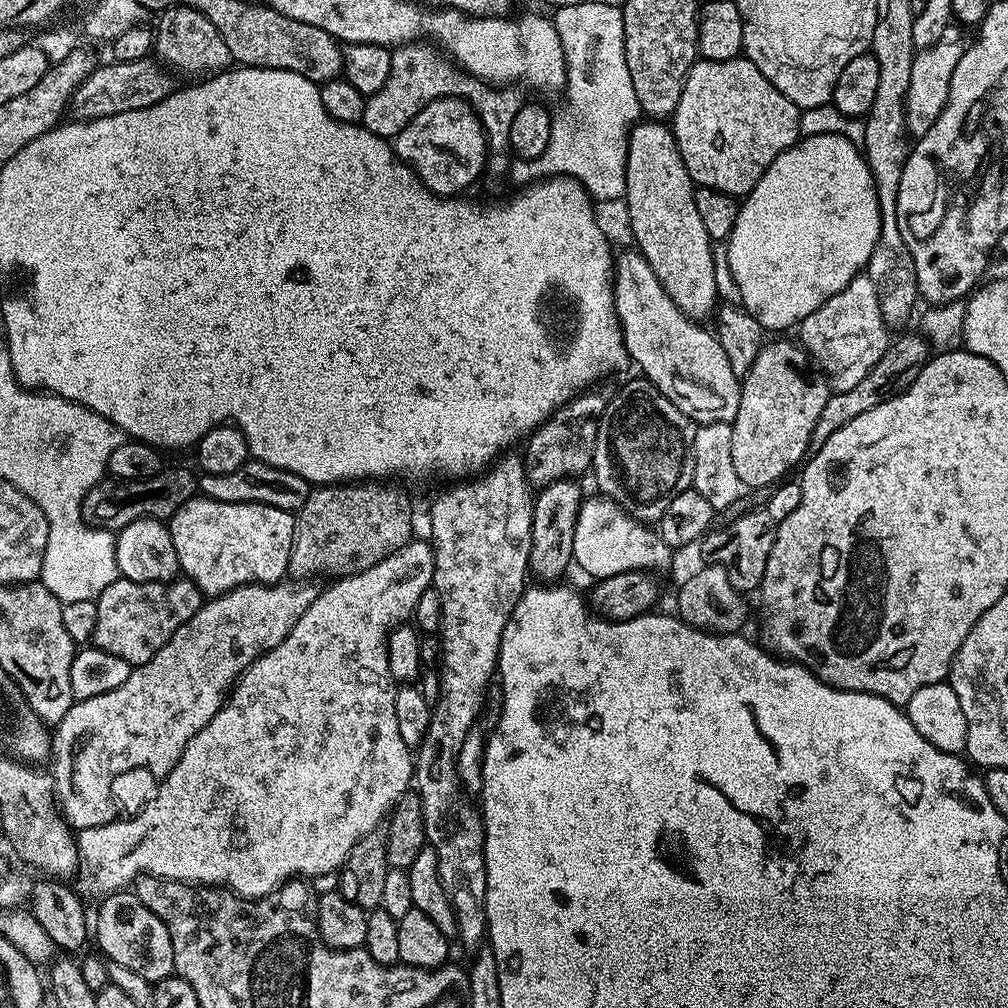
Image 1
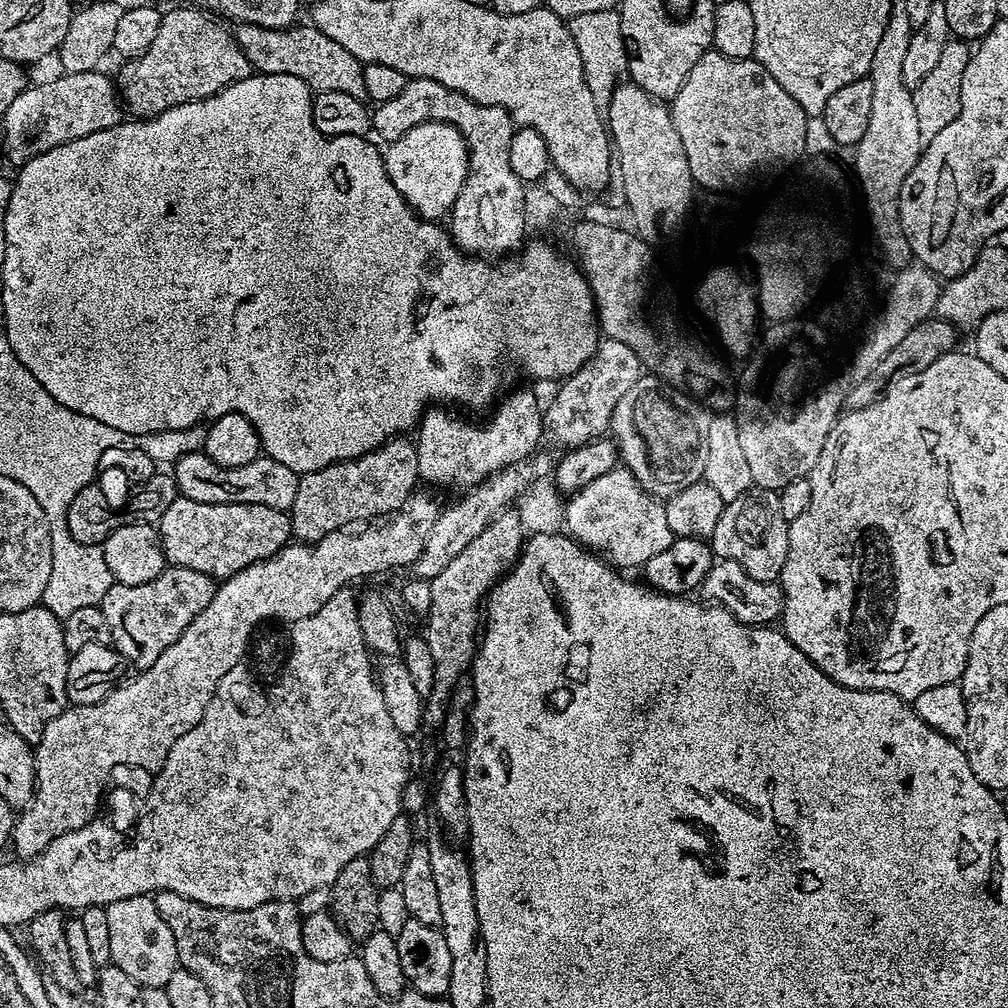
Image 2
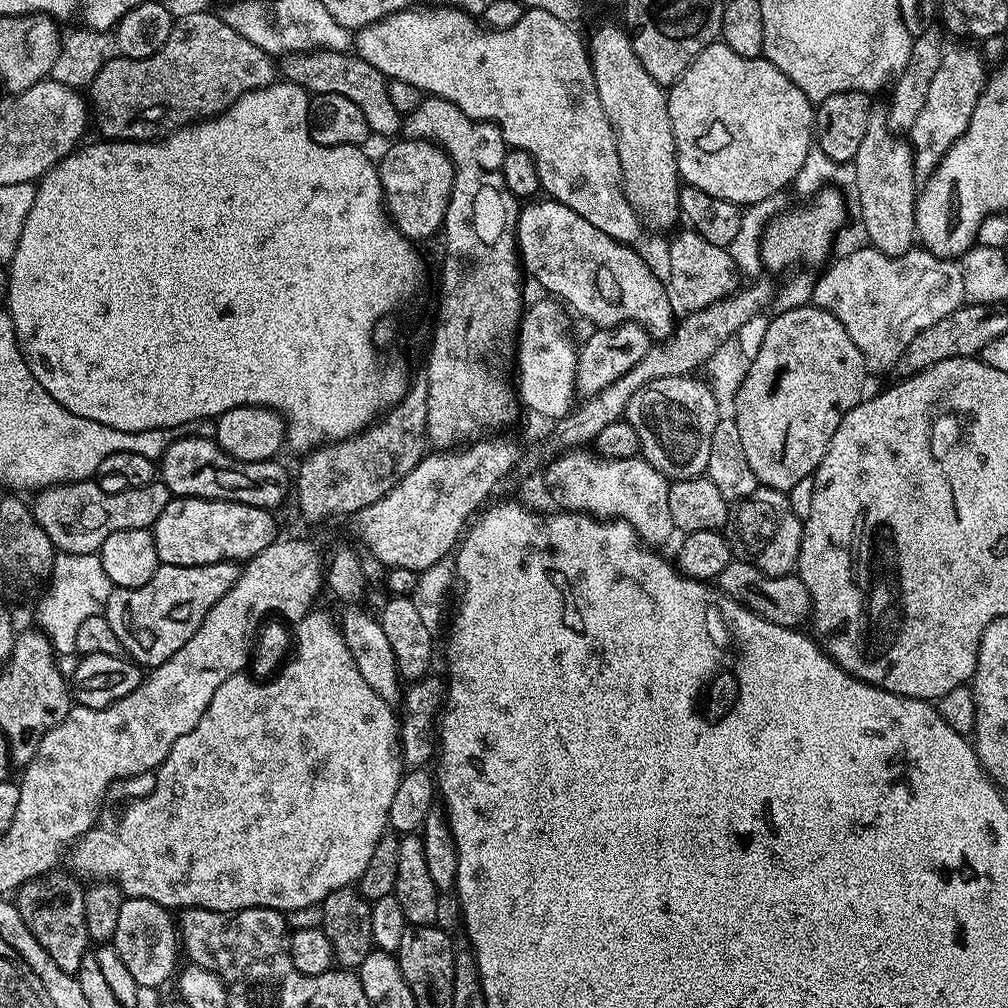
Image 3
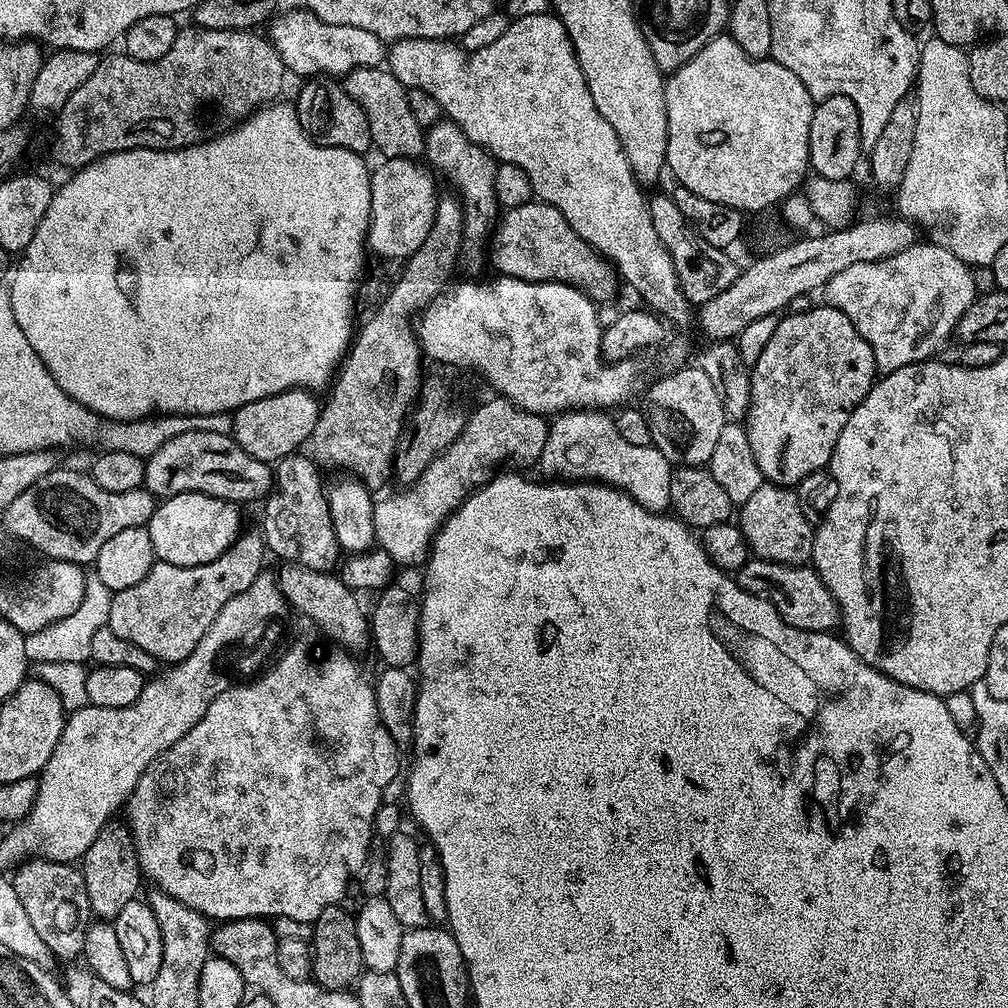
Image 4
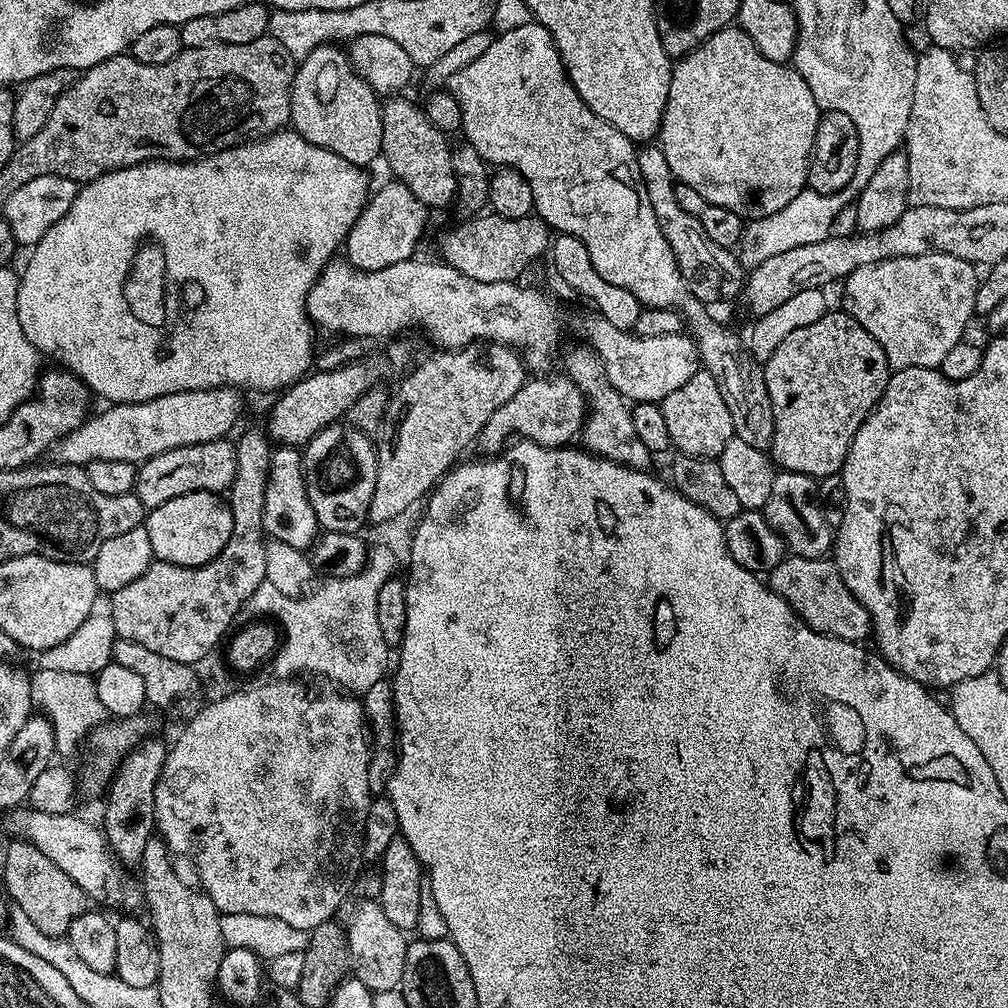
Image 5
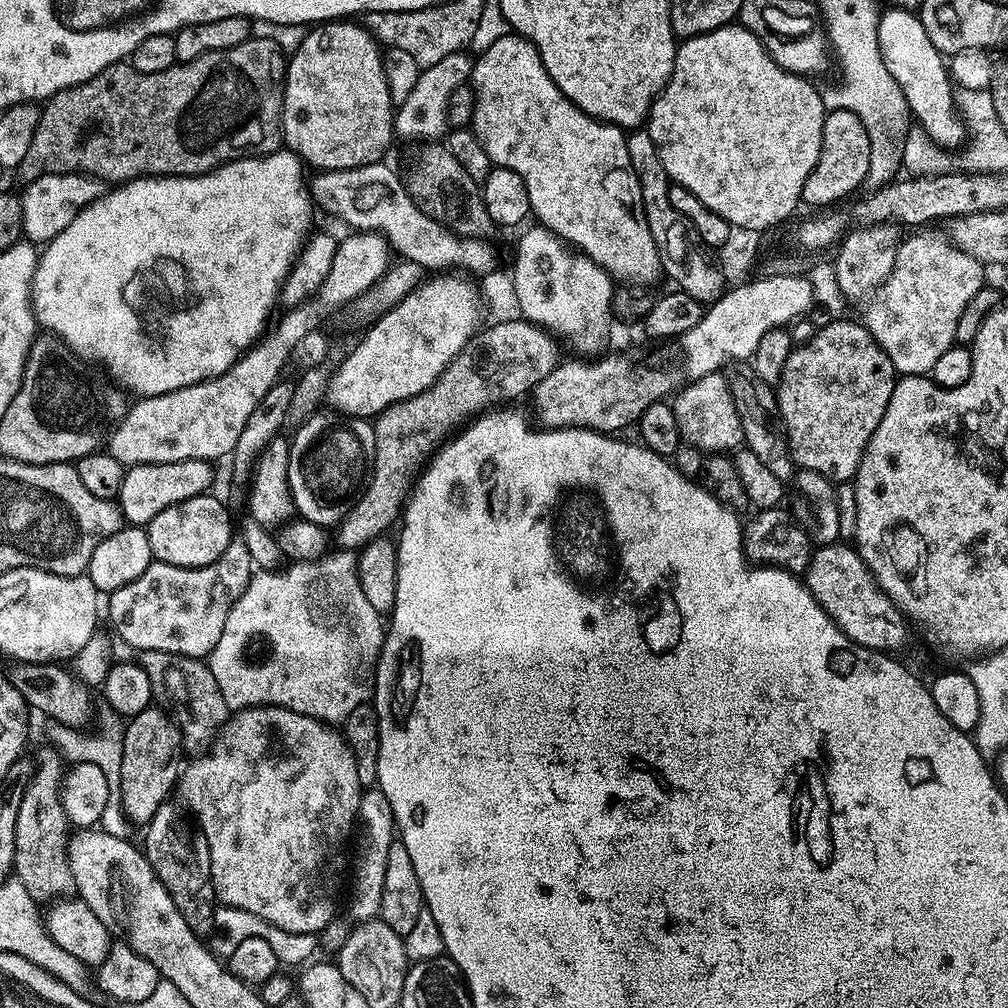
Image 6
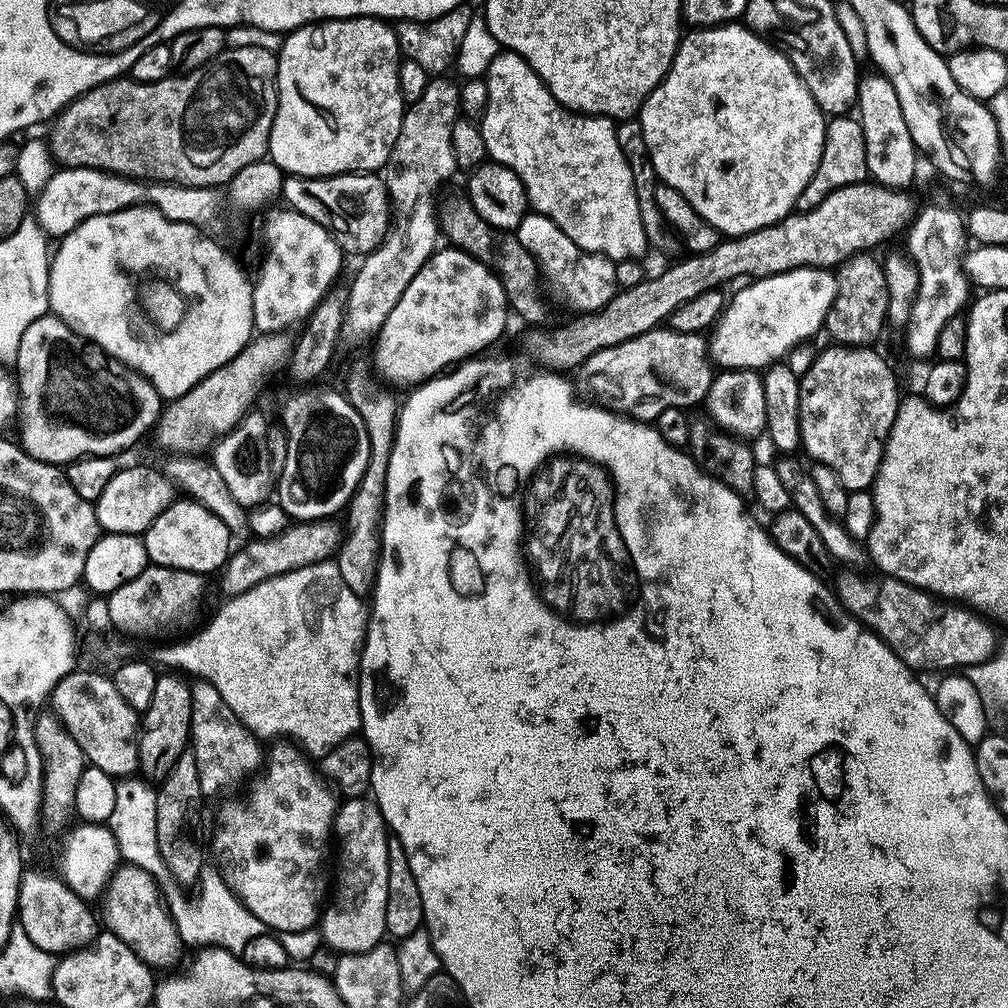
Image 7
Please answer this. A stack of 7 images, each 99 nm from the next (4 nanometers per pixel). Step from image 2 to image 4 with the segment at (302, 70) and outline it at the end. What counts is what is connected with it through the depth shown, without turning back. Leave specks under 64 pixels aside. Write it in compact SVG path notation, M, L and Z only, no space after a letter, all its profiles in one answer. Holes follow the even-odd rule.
M387 67L354 69L343 77L342 83L346 94L362 106L366 118L370 122L370 134L375 151L381 152L381 157L389 160L396 158L420 158L424 156L425 129L420 127L418 118L410 111L408 89L394 78Z

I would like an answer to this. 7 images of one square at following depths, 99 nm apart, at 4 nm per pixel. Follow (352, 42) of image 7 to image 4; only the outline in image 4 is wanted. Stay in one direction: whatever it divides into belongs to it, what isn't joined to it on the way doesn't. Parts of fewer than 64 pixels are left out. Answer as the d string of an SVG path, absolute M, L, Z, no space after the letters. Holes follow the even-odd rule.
M308 78L303 84L300 97L295 97L294 100L296 113L300 116L304 131L316 143L325 144L327 148L341 148L361 154L367 153L367 148L373 147L370 122L362 106L358 106L358 102L354 102L350 94L346 94L343 83L332 78Z

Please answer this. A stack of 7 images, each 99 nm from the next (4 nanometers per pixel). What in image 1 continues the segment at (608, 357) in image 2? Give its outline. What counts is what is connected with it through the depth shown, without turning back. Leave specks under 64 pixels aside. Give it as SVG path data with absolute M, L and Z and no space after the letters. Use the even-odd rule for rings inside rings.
M585 390L569 404L563 404L557 412L553 412L535 432L527 437L528 449L522 452L524 462L524 472L528 475L529 481L537 489L545 488L547 484L552 484L555 480L567 480L569 478L580 478L583 472L587 473L592 467L594 458L594 446L596 445L596 435L600 425L600 417L608 409L610 399L609 393L596 392L597 390Z

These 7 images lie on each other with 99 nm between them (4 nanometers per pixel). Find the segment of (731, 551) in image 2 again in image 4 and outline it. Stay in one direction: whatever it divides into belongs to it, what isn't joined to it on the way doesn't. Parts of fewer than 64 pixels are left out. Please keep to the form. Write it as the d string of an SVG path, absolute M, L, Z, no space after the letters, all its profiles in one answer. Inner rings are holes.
M771 482L760 484L758 490L754 490L754 494L750 494L750 498L746 498L746 502L739 505L738 516L739 512L738 523L740 525L740 533L742 533L745 542L748 544L749 553L755 559L769 560L775 564L802 565L807 565L811 561L814 524L809 516L802 514L800 500L797 493L791 487Z

